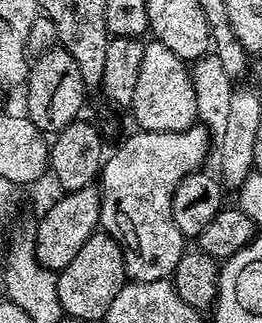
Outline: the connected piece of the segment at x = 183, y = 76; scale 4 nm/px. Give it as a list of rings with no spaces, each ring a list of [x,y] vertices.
[[[157,41],[144,46],[144,61],[140,61],[140,73],[136,80],[136,91],[132,93],[129,110],[134,111],[137,126],[143,131],[176,133],[195,126],[198,119],[196,89],[190,80],[190,67],[168,45]]]

